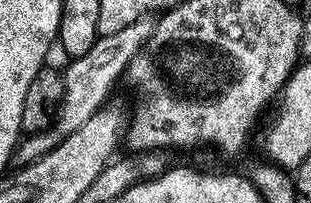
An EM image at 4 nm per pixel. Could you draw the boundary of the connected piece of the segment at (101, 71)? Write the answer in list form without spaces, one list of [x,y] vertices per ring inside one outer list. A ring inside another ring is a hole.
[[[145,16],[139,22],[117,34],[99,37],[99,40],[92,48],[91,53],[69,63],[70,68],[65,69],[65,94],[60,101],[60,111],[56,116],[56,131],[51,130],[41,134],[30,134],[19,143],[16,153],[16,160],[19,165],[25,166],[34,164],[40,158],[47,156],[53,148],[57,148],[60,137],[65,138],[76,134],[80,126],[84,126],[97,112],[101,112],[107,105],[107,100],[116,84],[127,75],[132,61],[142,52],[142,48],[151,40],[152,34],[157,28],[157,19]],[[59,115],[59,116],[58,116]],[[56,132],[59,132],[57,136]]]

